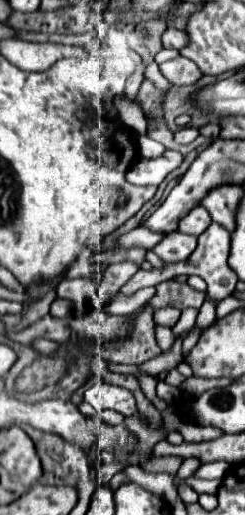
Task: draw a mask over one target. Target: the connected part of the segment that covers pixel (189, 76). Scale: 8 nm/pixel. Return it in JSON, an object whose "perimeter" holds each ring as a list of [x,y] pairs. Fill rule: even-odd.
{"perimeter":[[[183,56],[163,62],[161,64],[161,74],[173,82],[173,84],[193,84],[199,80],[199,68],[193,60],[187,60]]]}

